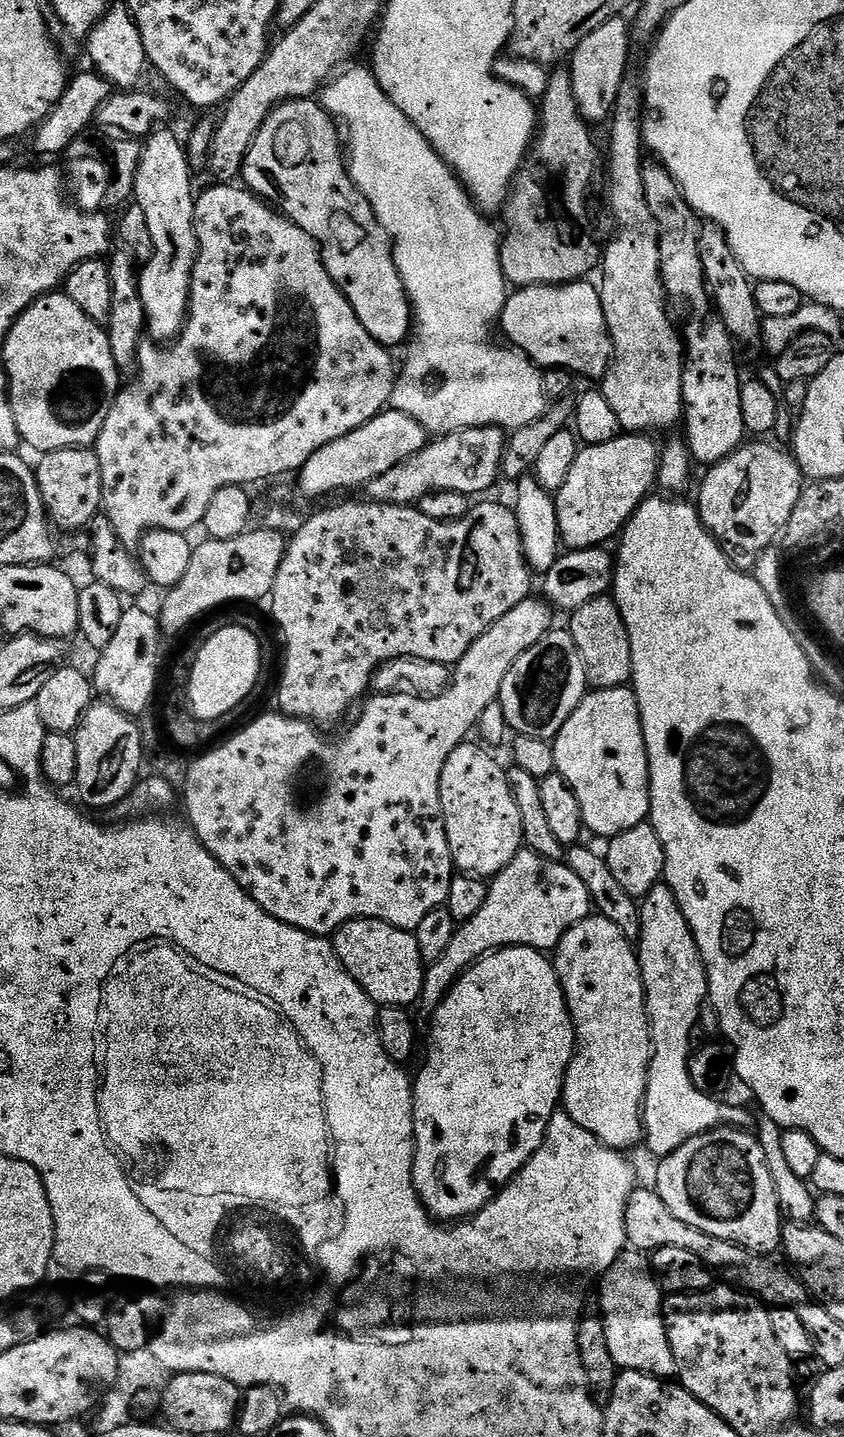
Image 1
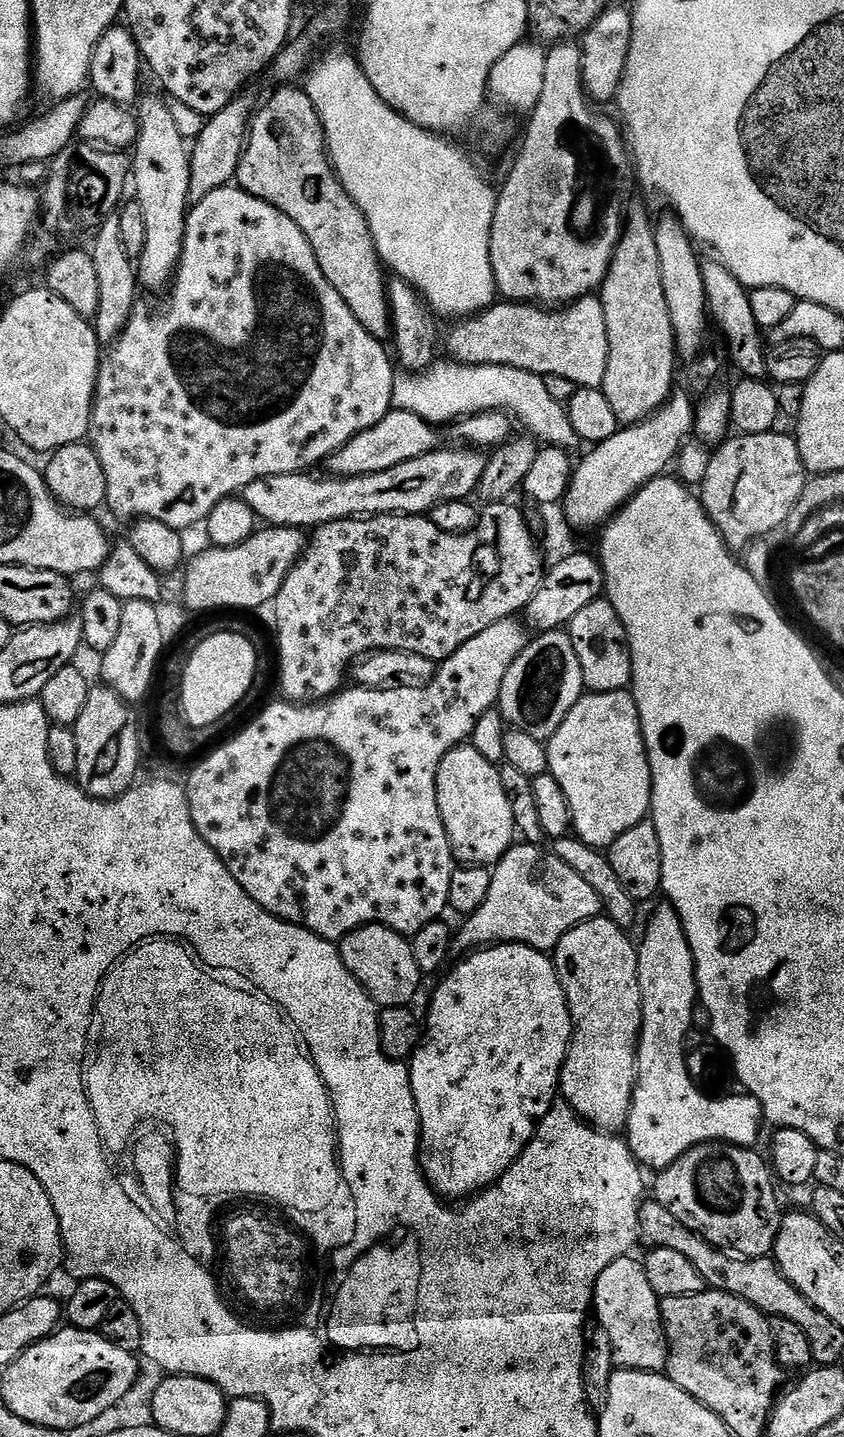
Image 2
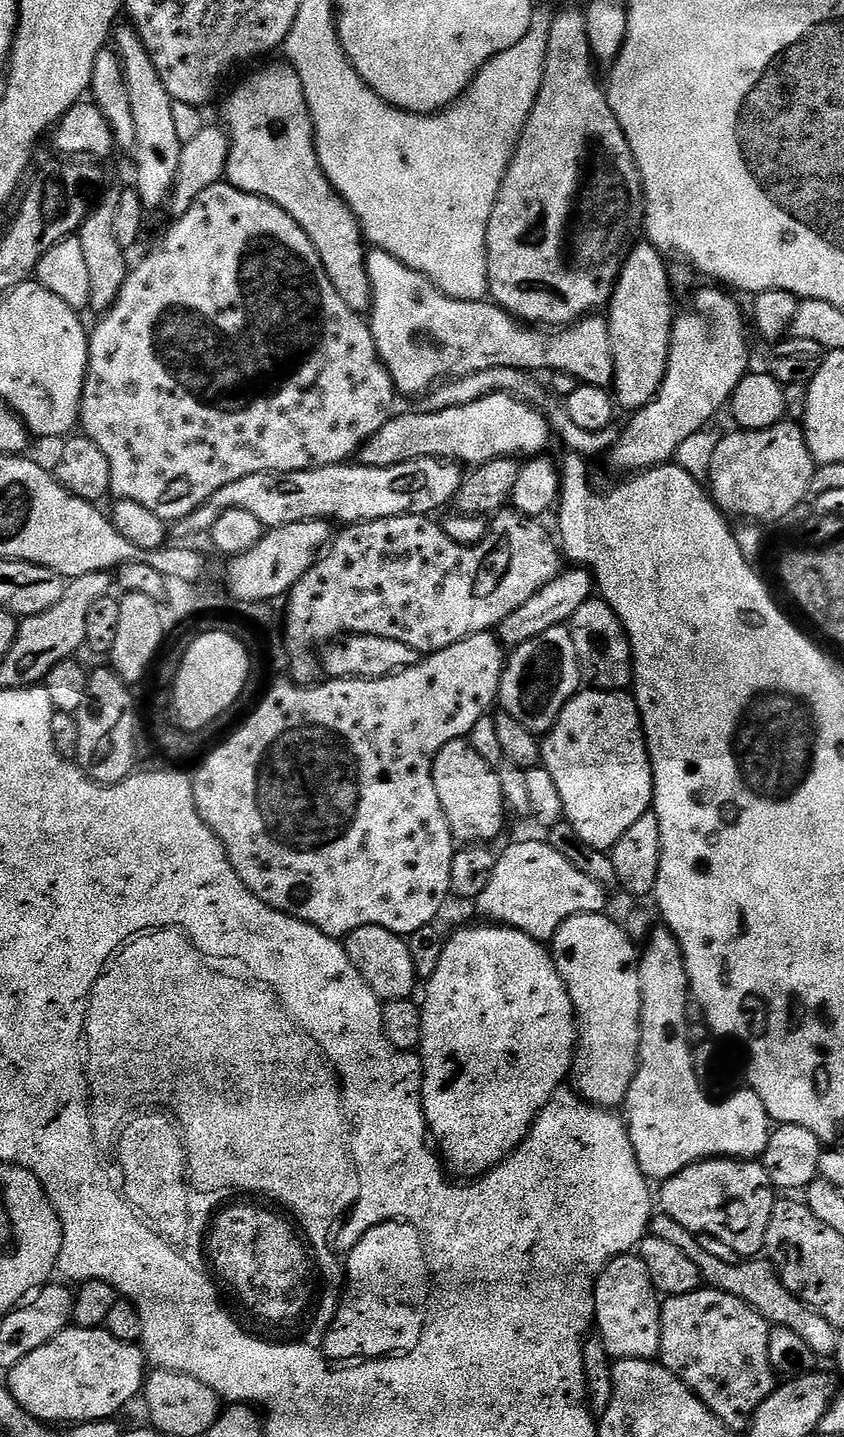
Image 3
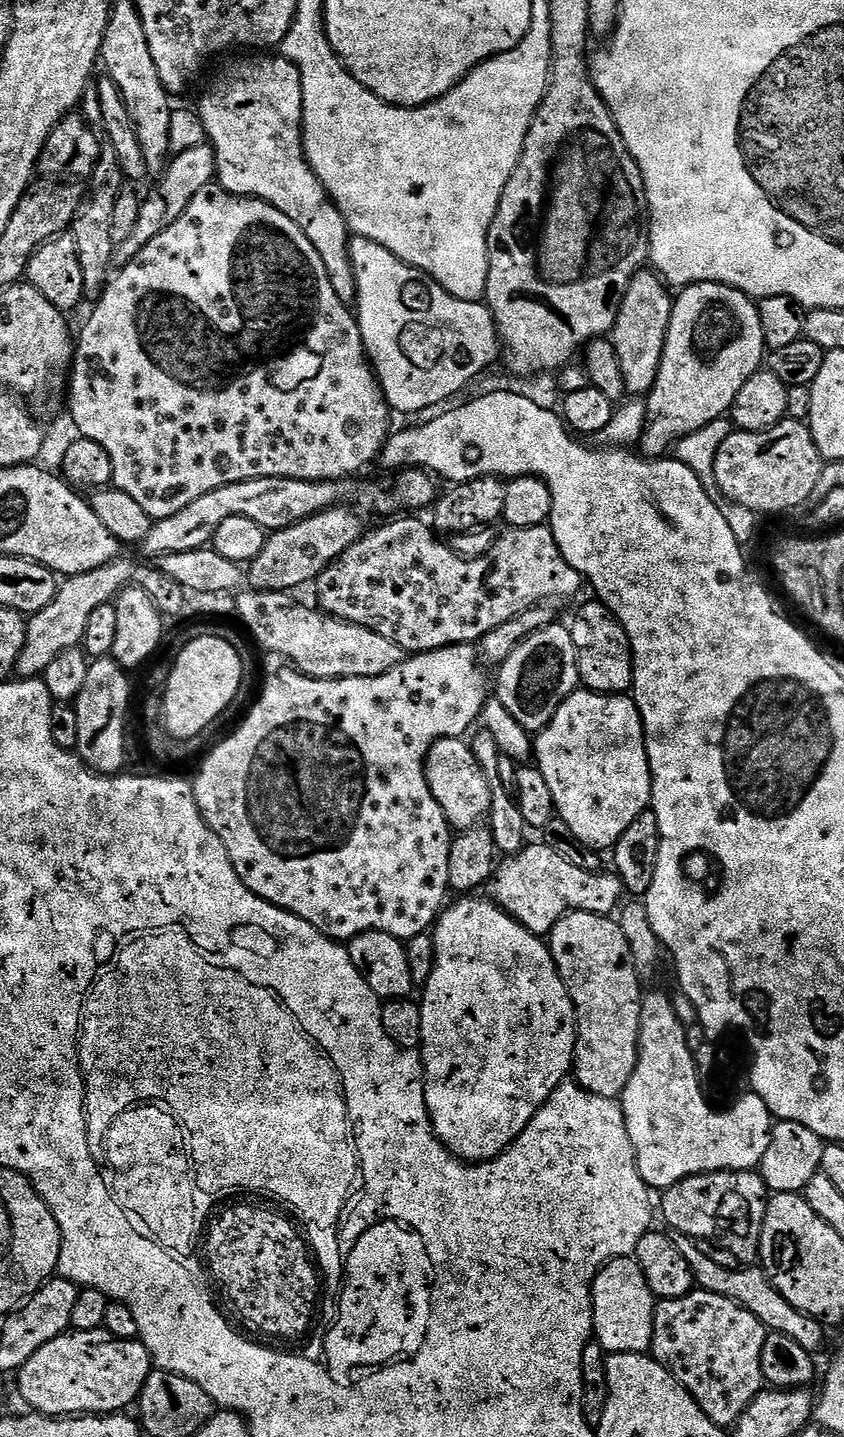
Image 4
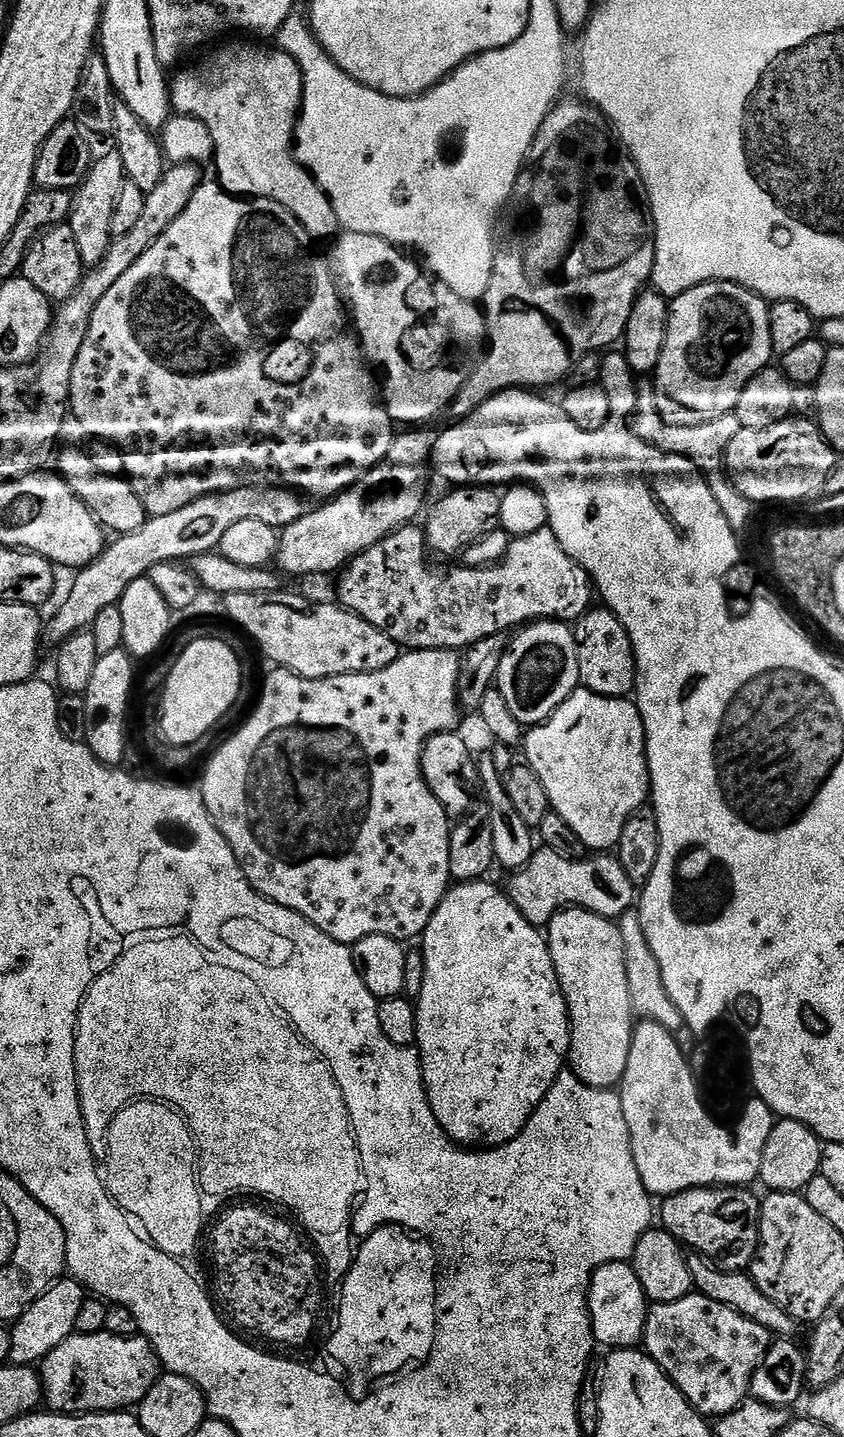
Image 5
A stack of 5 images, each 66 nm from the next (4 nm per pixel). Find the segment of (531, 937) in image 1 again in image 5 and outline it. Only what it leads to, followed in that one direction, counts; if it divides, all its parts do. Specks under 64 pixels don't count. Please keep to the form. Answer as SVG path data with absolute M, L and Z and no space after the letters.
M543 846L537 847L532 857L524 866L511 873L512 881L506 884L506 891L512 904L526 919L537 926L547 926L556 913L566 908L585 908L599 916L605 916L610 921L624 915L633 907L638 896L637 885L630 882L626 870L622 870L619 859L612 854L592 854L583 860L571 860L554 850Z

